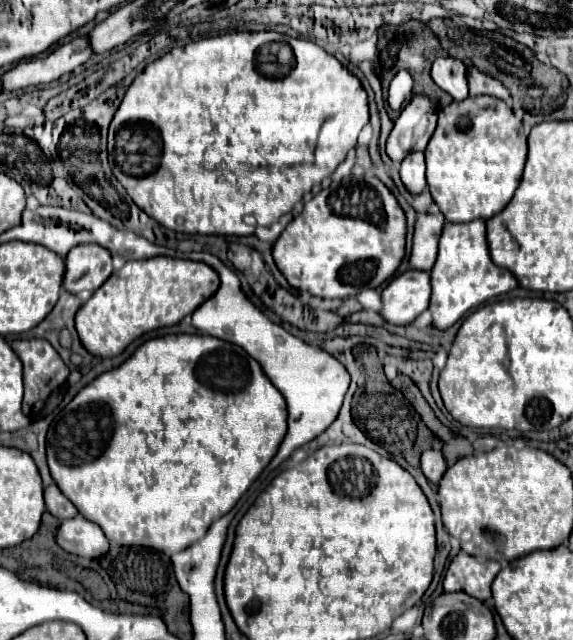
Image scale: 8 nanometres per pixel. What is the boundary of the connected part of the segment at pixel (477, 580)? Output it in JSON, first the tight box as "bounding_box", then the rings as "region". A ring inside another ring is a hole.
{"bounding_box":[444,551,500,601],"region":[[[460,551],[444,577],[444,591],[464,591],[480,601],[490,599],[490,583],[500,571],[498,561],[478,561],[476,557]]]}

